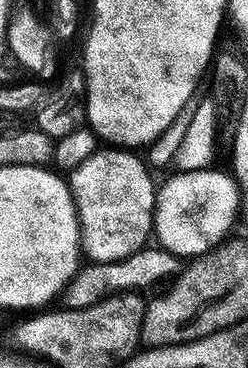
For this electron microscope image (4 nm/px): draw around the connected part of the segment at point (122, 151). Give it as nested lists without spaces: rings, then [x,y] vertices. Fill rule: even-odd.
[[[101,147],[68,174],[81,229],[81,252],[90,262],[118,261],[150,244],[157,185],[150,166],[137,156],[124,147]]]

